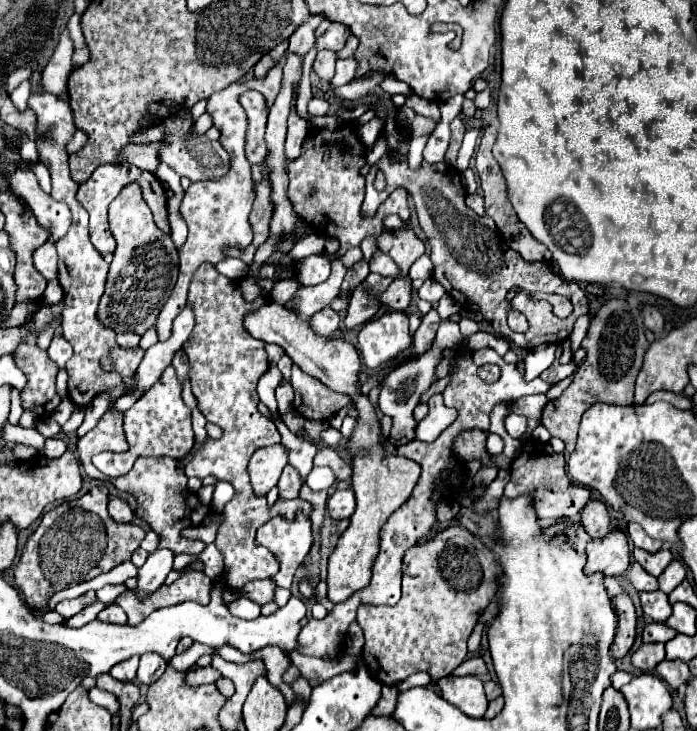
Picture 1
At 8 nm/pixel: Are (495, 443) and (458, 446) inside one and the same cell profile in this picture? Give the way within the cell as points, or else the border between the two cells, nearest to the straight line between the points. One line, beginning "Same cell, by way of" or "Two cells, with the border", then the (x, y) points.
Two cells, with the border (487, 433), (488, 437), (486, 440), (486, 452), (491, 456)

